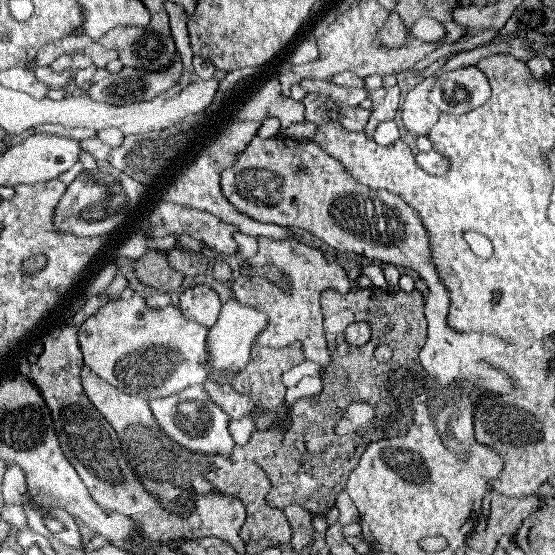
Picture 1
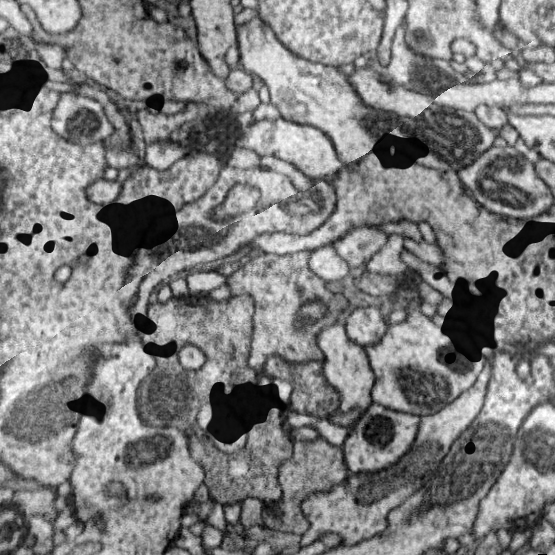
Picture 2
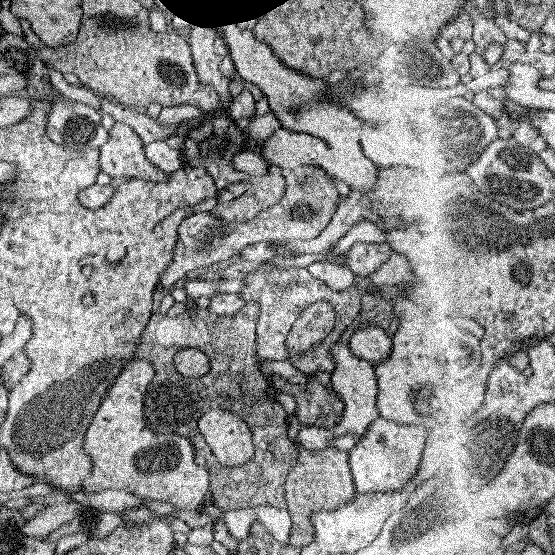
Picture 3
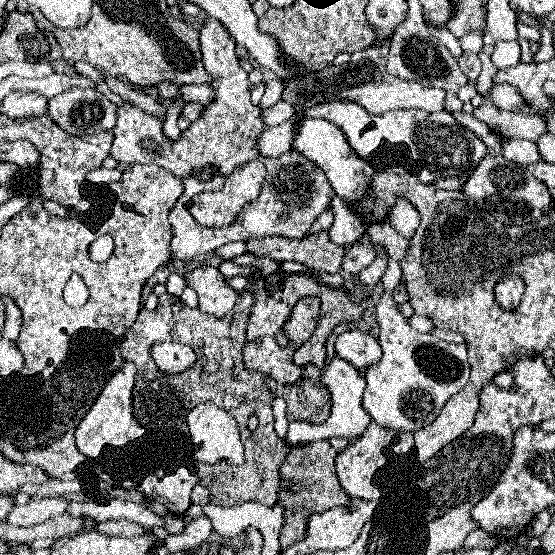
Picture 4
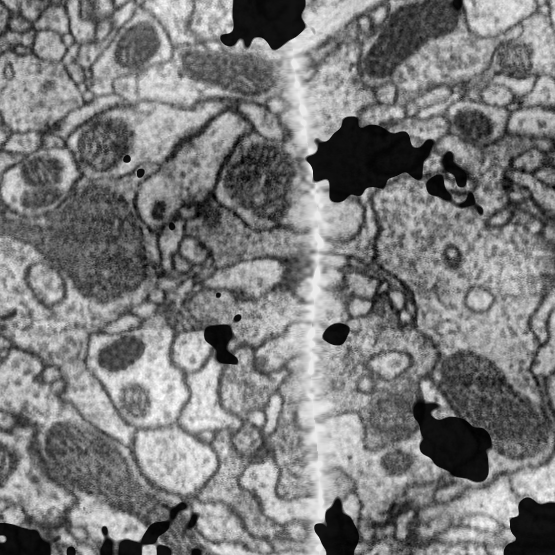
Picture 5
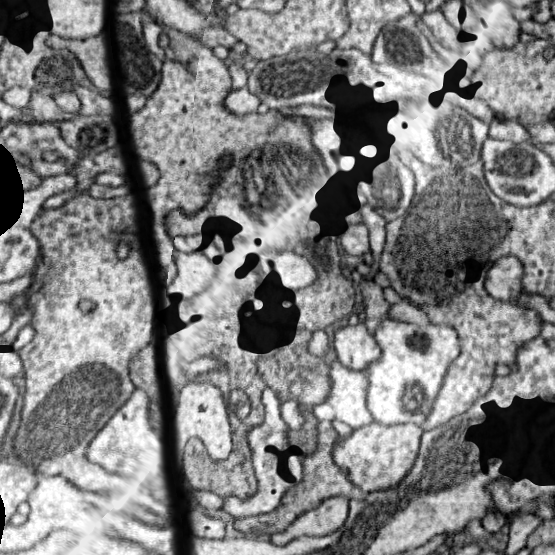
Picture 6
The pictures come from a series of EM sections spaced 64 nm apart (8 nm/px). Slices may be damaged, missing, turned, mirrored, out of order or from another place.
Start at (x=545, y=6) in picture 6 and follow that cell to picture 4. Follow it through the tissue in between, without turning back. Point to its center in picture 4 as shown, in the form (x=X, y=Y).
(x=526, y=33)

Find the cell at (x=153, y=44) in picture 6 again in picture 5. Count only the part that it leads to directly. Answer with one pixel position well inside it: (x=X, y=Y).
(x=377, y=16)

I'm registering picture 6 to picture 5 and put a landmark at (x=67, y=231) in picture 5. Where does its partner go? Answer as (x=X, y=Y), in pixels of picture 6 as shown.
(x=483, y=221)

